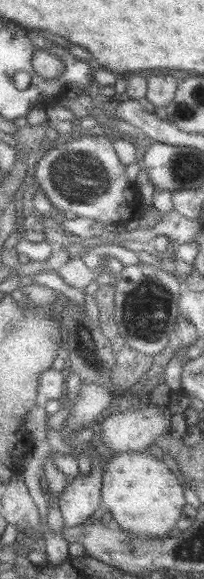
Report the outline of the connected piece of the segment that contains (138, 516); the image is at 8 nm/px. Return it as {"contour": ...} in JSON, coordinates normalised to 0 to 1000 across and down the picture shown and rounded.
{"contour":[[[603,781],[529,791],[505,822],[505,867],[554,891],[554,905],[647,924],[730,929],[848,926],[912,870],[902,839],[799,793],[735,781]]]}

